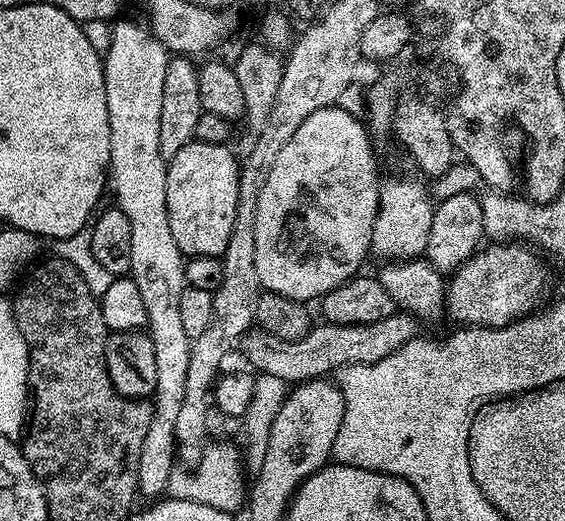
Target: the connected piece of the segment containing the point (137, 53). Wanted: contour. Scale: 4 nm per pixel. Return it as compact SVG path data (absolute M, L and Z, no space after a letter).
M120 17L111 24L112 36L110 49L103 52L104 84L106 85L106 113L110 117L110 191L116 194L115 206L126 213L130 221L130 277L142 293L142 305L146 305L147 334L154 341L154 361L158 365L158 381L154 392L154 410L150 429L146 429L146 441L142 441L142 457L138 461L136 482L141 496L148 501L165 494L168 479L177 462L177 445L175 437L175 418L182 405L186 389L186 368L190 365L192 340L182 325L182 293L186 286L184 281L184 264L186 256L174 242L174 233L170 233L170 217L166 213L166 173L167 162L162 157L162 84L166 82L166 69L170 52L162 41L152 34L143 22L135 23L132 19Z

